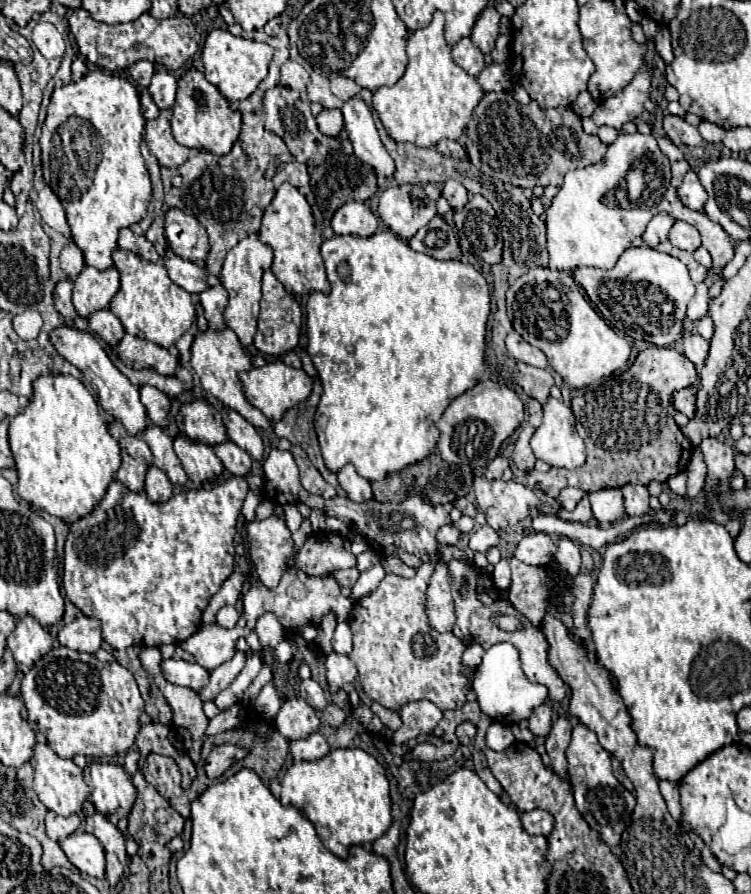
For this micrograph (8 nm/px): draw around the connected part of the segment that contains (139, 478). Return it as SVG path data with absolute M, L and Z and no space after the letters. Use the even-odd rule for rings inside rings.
M119 421L111 423L111 433L117 437L121 447L121 459L123 465L117 471L117 479L129 487L131 491L143 491L143 481L147 469L153 465L153 455L147 443L141 437L131 437L125 433L125 427L119 425Z

